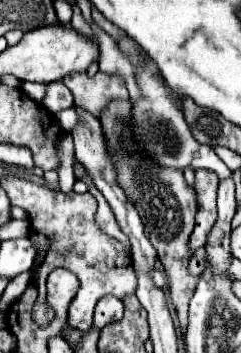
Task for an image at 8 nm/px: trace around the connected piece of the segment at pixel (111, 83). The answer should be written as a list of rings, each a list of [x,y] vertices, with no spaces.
[[[97,71],[93,77],[89,77],[87,73],[69,73],[67,77],[63,77],[63,83],[71,89],[75,97],[75,107],[93,113],[95,117],[101,117],[109,101],[119,97],[129,99],[121,75],[111,75],[103,71]]]

